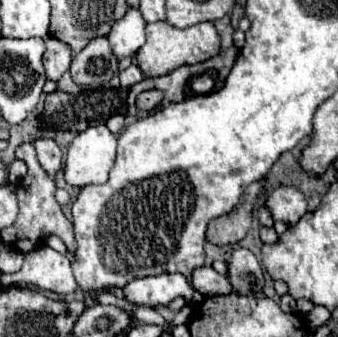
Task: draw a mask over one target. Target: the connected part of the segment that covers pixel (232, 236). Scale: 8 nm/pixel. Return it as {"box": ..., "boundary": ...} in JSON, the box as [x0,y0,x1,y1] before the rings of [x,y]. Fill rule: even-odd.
{"box":[207,181,267,245],"boundary":[[[257,181],[257,183],[251,183],[239,205],[229,213],[229,215],[223,215],[223,217],[217,217],[209,223],[207,227],[207,241],[215,243],[215,245],[233,245],[233,243],[239,243],[245,233],[249,231],[251,227],[251,215],[253,215],[253,205],[259,197],[259,193],[265,189],[267,181]]]}

